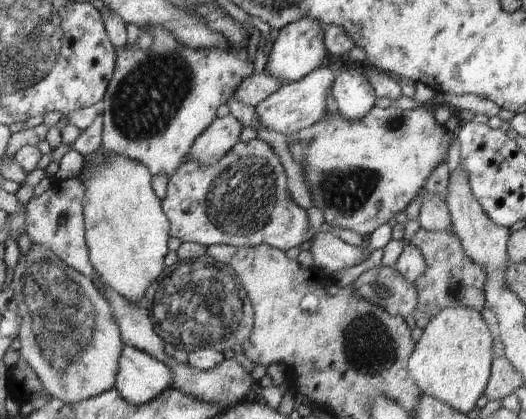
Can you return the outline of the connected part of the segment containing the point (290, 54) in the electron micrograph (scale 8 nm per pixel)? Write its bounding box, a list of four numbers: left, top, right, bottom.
[263,18,327,84]

